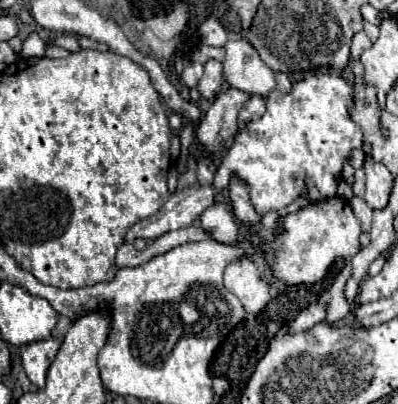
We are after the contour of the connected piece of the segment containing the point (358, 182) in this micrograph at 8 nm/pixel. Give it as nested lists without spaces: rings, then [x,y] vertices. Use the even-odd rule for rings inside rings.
[[[362,168],[356,169],[355,173],[355,182],[352,184],[352,190],[356,197],[363,198],[365,195],[365,175]]]

